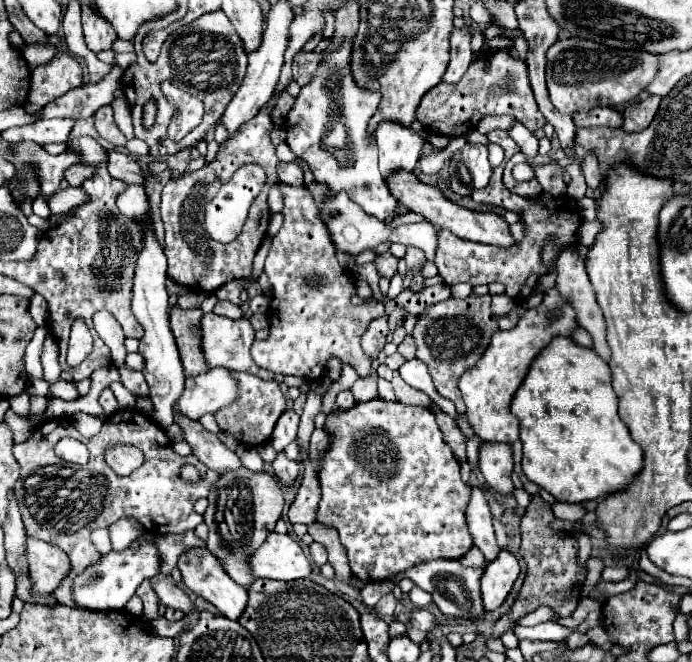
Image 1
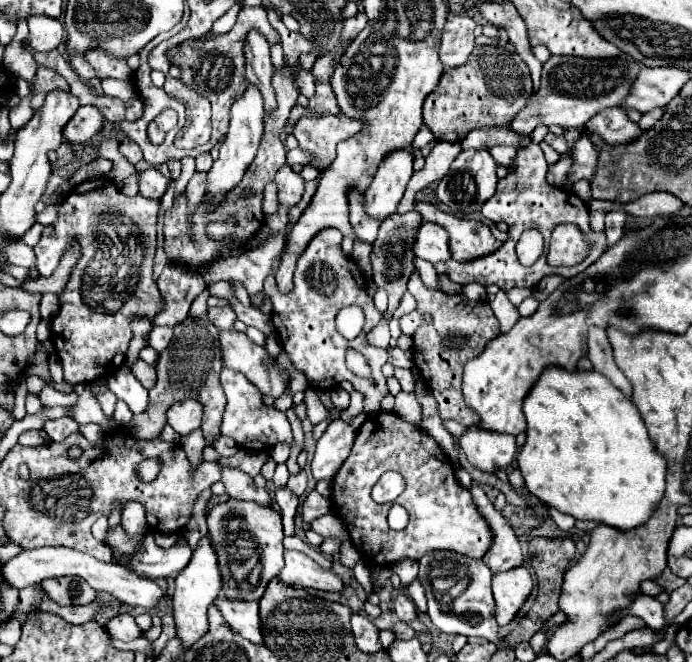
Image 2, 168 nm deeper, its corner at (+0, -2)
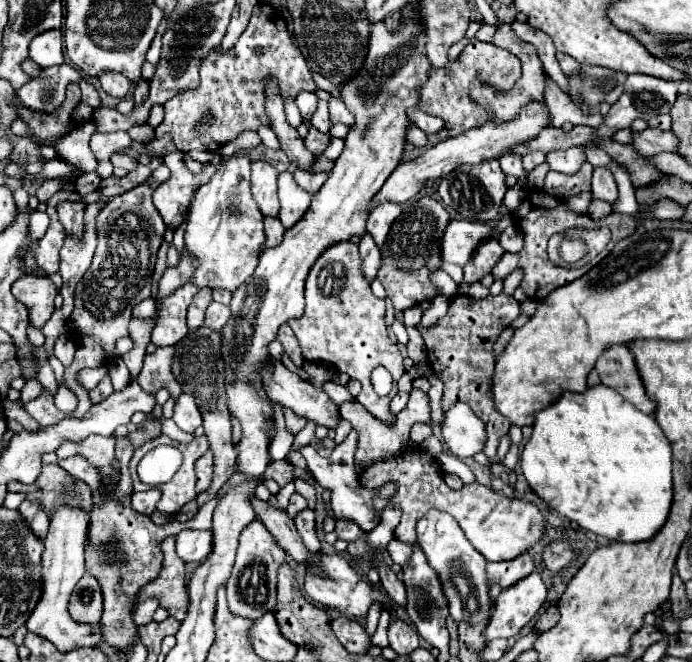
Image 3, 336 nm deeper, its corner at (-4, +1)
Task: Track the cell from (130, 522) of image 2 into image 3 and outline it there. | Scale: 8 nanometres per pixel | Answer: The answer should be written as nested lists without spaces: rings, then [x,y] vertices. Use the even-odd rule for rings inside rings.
[[[150,488],[146,492],[134,492],[132,494],[132,508],[140,514],[152,514],[156,508],[156,502],[160,500],[160,490],[158,488]]]

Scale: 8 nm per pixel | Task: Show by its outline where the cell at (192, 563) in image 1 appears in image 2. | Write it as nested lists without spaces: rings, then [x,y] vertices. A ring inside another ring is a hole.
[[[224,595],[214,599],[214,605],[220,609],[226,623],[240,633],[242,637],[250,639],[252,643],[262,643],[260,633],[260,617],[258,617],[258,601],[240,601],[240,599],[226,599]]]

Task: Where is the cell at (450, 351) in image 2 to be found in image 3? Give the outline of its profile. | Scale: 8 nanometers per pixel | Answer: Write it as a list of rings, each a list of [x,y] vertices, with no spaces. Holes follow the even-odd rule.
[[[508,294],[498,296],[486,296],[482,300],[474,300],[470,296],[456,296],[450,302],[448,314],[440,318],[434,326],[420,330],[426,342],[428,362],[434,370],[434,374],[444,382],[444,398],[442,406],[448,408],[450,404],[462,400],[470,404],[474,414],[484,422],[486,426],[486,448],[482,452],[488,456],[490,464],[498,464],[496,448],[500,438],[508,432],[510,420],[502,416],[494,404],[492,398],[492,376],[494,376],[494,354],[492,346],[500,332],[510,326],[512,320],[520,316],[520,304]]]

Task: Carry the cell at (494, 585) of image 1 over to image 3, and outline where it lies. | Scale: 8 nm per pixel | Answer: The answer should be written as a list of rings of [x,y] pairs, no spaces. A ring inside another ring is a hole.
[[[532,572],[526,580],[502,592],[502,600],[498,600],[486,628],[488,640],[516,636],[544,606],[546,594],[548,590],[538,572]]]

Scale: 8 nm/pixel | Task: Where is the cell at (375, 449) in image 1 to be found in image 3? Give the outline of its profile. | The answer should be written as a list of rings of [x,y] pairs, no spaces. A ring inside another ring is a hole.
[[[422,448],[418,452],[402,452],[396,458],[382,460],[366,468],[360,476],[360,484],[368,490],[382,488],[384,484],[394,484],[396,494],[390,496],[386,502],[374,502],[374,506],[382,512],[388,504],[400,504],[402,506],[402,522],[396,528],[396,538],[400,542],[412,544],[416,540],[416,522],[430,510],[438,508],[444,512],[450,512],[460,528],[464,530],[470,544],[488,560],[488,562],[504,562],[514,560],[520,554],[526,554],[530,548],[534,548],[542,534],[546,532],[546,520],[540,514],[538,506],[520,498],[510,498],[500,492],[494,492],[488,486],[482,486],[478,482],[472,482],[470,488],[452,490],[442,480],[442,470],[436,464],[436,460],[426,454]]]

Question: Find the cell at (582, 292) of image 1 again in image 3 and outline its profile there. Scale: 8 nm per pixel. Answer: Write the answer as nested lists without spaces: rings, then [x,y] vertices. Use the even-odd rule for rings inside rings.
[[[610,346],[596,362],[596,372],[604,386],[614,388],[624,400],[644,414],[654,414],[656,404],[646,396],[632,352],[626,346]]]

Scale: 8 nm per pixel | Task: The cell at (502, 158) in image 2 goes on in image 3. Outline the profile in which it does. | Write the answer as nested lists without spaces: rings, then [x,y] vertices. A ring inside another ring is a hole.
[[[500,156],[500,166],[502,166],[502,170],[506,172],[506,174],[512,174],[512,176],[516,176],[516,178],[520,178],[522,174],[524,174],[524,170],[522,170],[522,158],[520,156]]]

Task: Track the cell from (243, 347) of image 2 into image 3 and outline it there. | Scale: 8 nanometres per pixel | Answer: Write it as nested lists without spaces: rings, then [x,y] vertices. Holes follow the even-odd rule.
[[[274,362],[274,372],[266,376],[266,392],[270,400],[288,406],[320,426],[336,428],[340,422],[340,406],[334,404],[324,390],[314,388],[298,374],[290,372],[282,362]]]

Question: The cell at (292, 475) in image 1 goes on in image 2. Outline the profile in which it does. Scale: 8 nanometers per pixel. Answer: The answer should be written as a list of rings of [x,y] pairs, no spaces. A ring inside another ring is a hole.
[[[278,487],[274,499],[280,507],[280,515],[282,515],[282,523],[284,523],[284,535],[292,535],[294,533],[294,515],[296,515],[296,509],[300,505],[300,499],[288,487]]]

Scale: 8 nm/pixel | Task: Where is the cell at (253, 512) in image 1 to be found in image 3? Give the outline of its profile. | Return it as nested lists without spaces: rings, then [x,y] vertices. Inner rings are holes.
[[[258,520],[248,524],[240,534],[240,546],[236,552],[236,562],[232,568],[232,576],[226,582],[230,612],[248,620],[258,620],[266,612],[274,612],[276,608],[276,570],[278,564],[286,560],[286,552],[274,544],[266,526]]]

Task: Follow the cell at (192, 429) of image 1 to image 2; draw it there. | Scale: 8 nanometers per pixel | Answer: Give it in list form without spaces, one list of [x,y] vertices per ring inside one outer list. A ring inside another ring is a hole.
[[[220,465],[220,473],[222,473],[222,483],[226,487],[226,493],[230,497],[256,501],[256,503],[262,503],[262,505],[272,505],[270,493],[266,489],[258,489],[254,485],[252,477],[248,473],[244,473],[242,469]]]

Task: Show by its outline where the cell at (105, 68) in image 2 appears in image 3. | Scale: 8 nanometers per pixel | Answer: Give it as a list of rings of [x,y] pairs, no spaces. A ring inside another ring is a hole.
[[[108,72],[106,76],[100,76],[100,86],[106,94],[110,94],[114,98],[124,98],[130,92],[132,82],[118,72]]]

